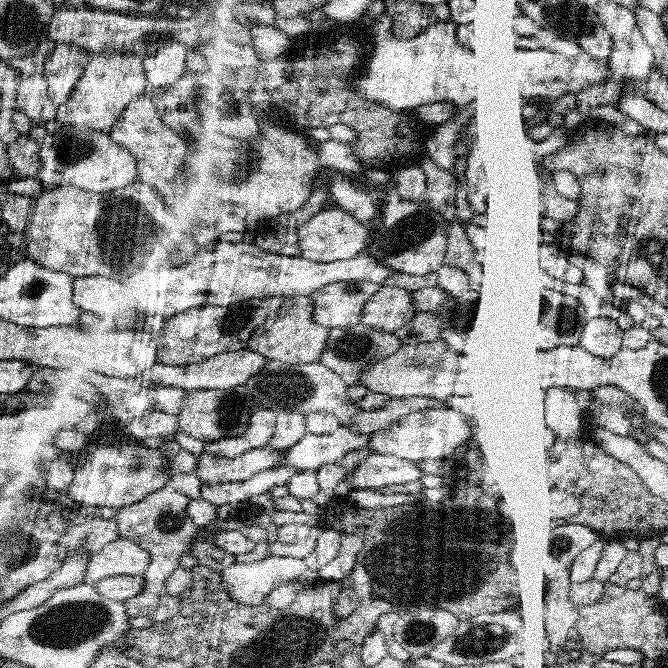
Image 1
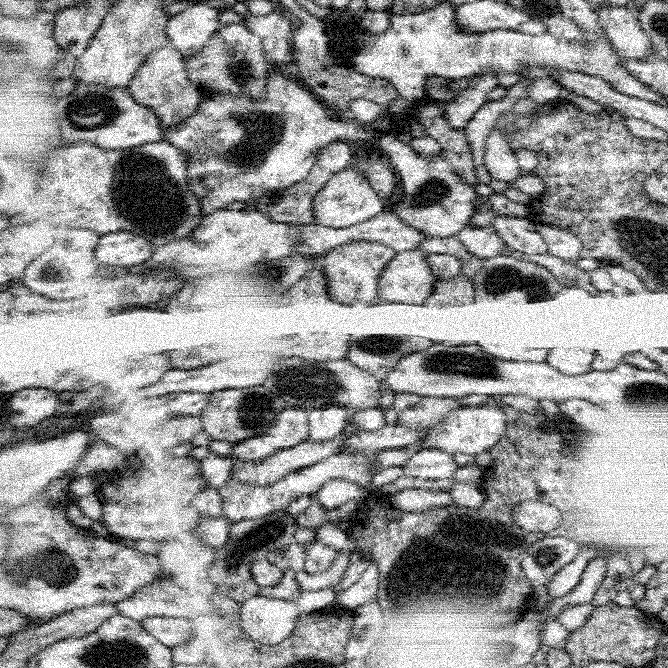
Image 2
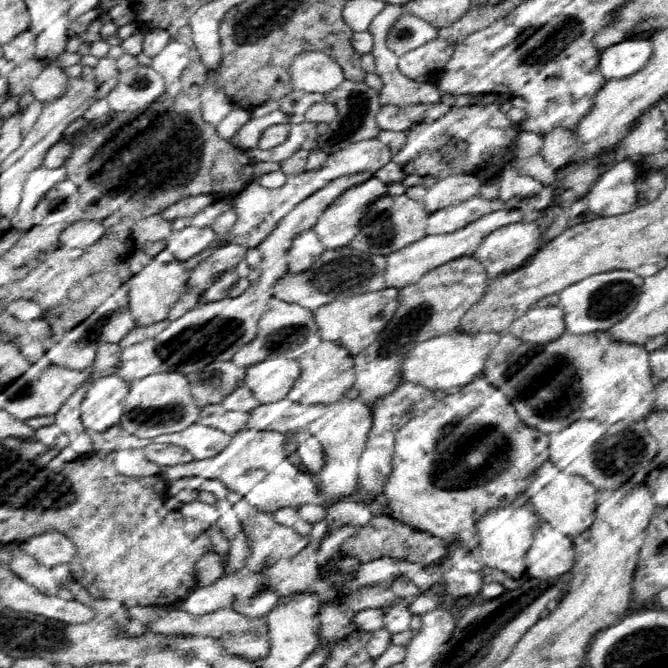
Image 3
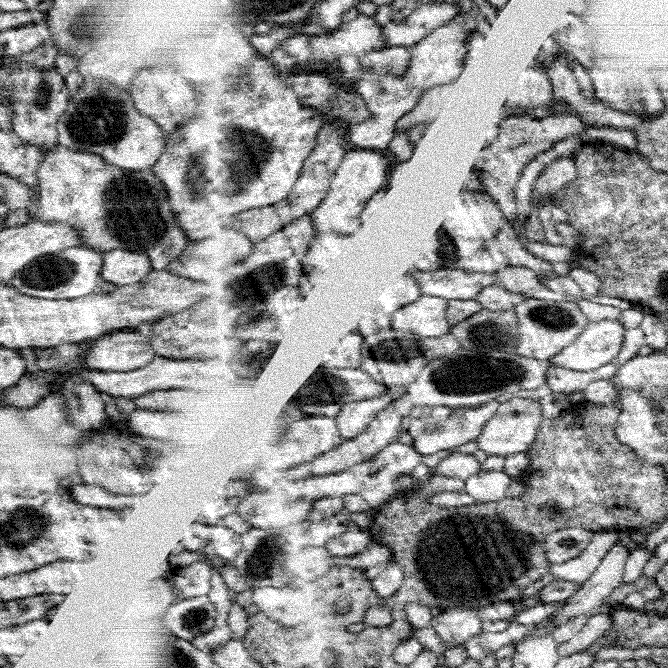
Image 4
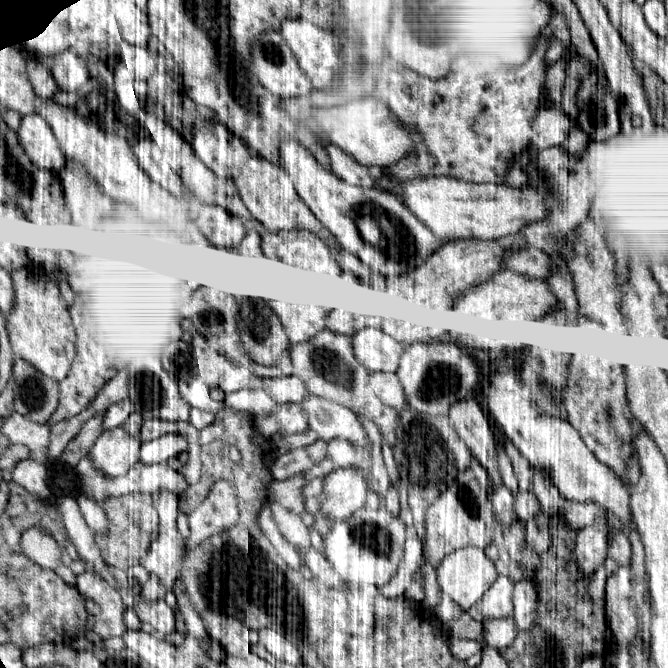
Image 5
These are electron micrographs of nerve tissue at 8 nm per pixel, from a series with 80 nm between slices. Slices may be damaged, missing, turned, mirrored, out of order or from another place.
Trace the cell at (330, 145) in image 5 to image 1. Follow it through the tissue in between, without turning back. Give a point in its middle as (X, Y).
(222, 272)

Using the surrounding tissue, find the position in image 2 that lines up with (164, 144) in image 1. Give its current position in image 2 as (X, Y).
(183, 104)

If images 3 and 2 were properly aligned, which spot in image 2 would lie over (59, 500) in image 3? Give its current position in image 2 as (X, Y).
(642, 230)

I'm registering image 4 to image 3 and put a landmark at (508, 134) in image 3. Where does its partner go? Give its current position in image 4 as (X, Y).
(76, 455)

